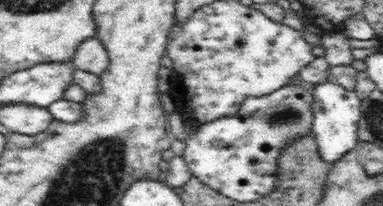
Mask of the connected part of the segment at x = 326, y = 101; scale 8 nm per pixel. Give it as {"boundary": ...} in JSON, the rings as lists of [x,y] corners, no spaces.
{"boundary":[[[331,79],[324,80],[319,85],[304,82],[305,89],[313,92],[314,100],[311,109],[314,114],[312,131],[313,138],[318,146],[322,160],[334,164],[348,151],[354,149],[358,139],[358,122],[361,115],[362,101],[352,90],[346,90],[342,85],[334,83]]]}

